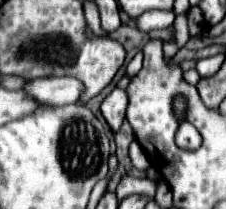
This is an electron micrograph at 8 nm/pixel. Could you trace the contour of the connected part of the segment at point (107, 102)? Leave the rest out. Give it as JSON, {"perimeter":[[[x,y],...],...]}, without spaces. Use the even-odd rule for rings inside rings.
{"perimeter":[[[114,89],[102,103],[102,115],[106,119],[106,123],[110,125],[112,133],[118,133],[122,127],[122,121],[126,117],[126,91],[124,89]]]}

